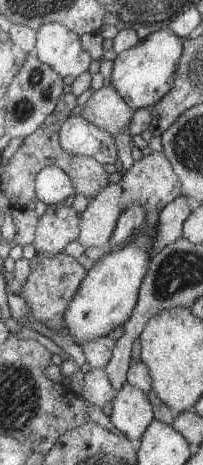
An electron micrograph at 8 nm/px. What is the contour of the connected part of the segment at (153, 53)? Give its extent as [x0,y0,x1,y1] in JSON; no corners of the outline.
[110,28,183,111]

